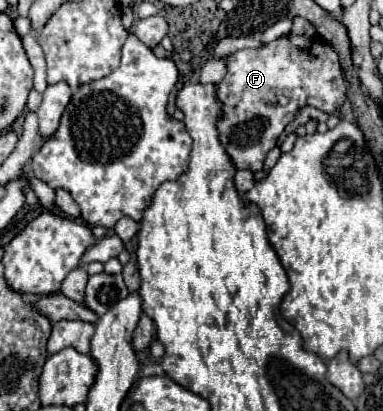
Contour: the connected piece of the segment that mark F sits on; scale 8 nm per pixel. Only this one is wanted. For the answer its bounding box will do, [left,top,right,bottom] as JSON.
[216,35,346,173]

